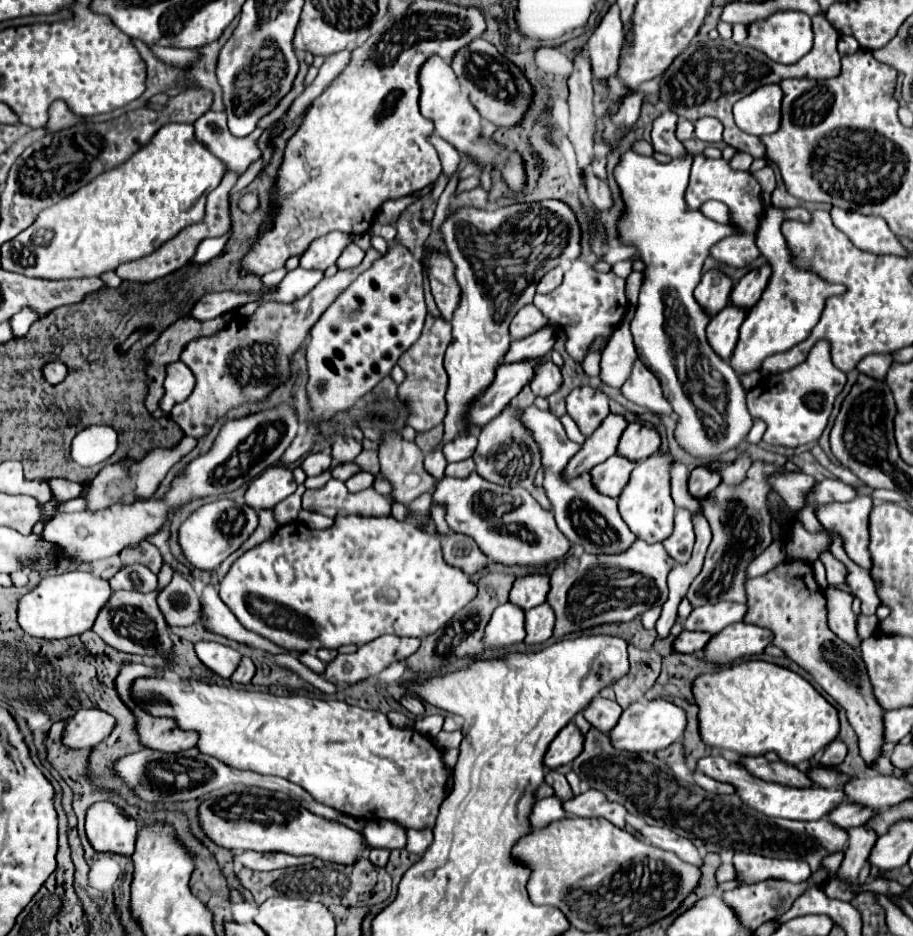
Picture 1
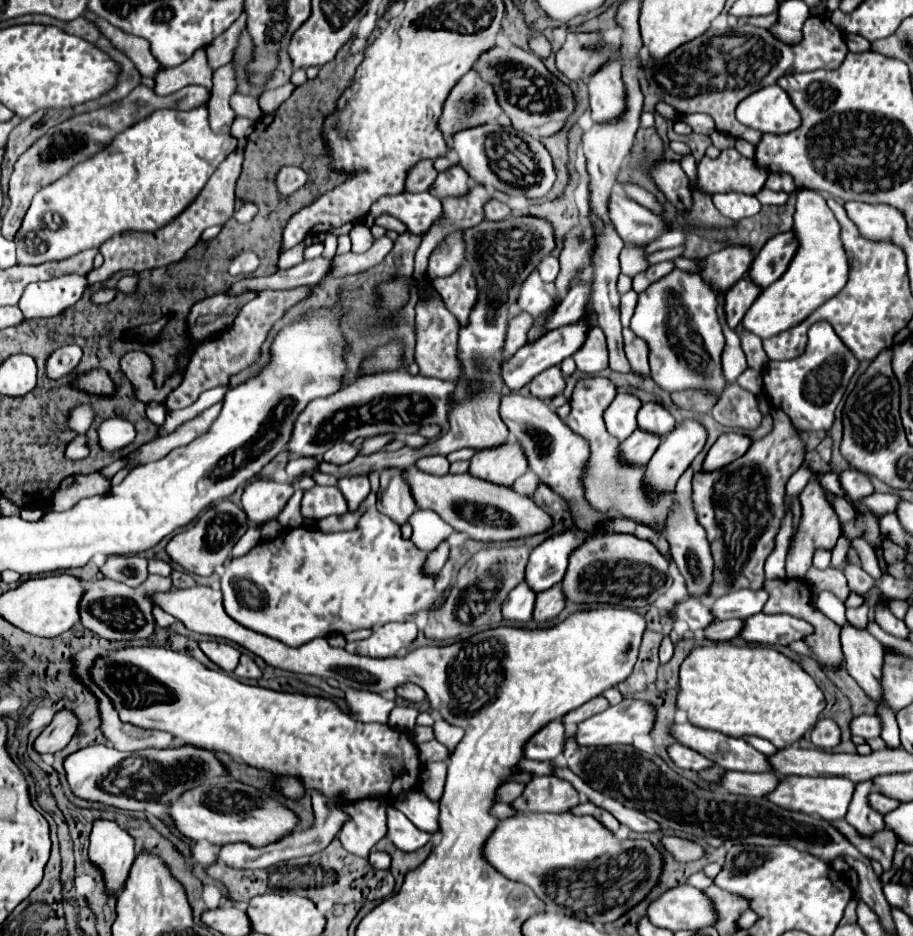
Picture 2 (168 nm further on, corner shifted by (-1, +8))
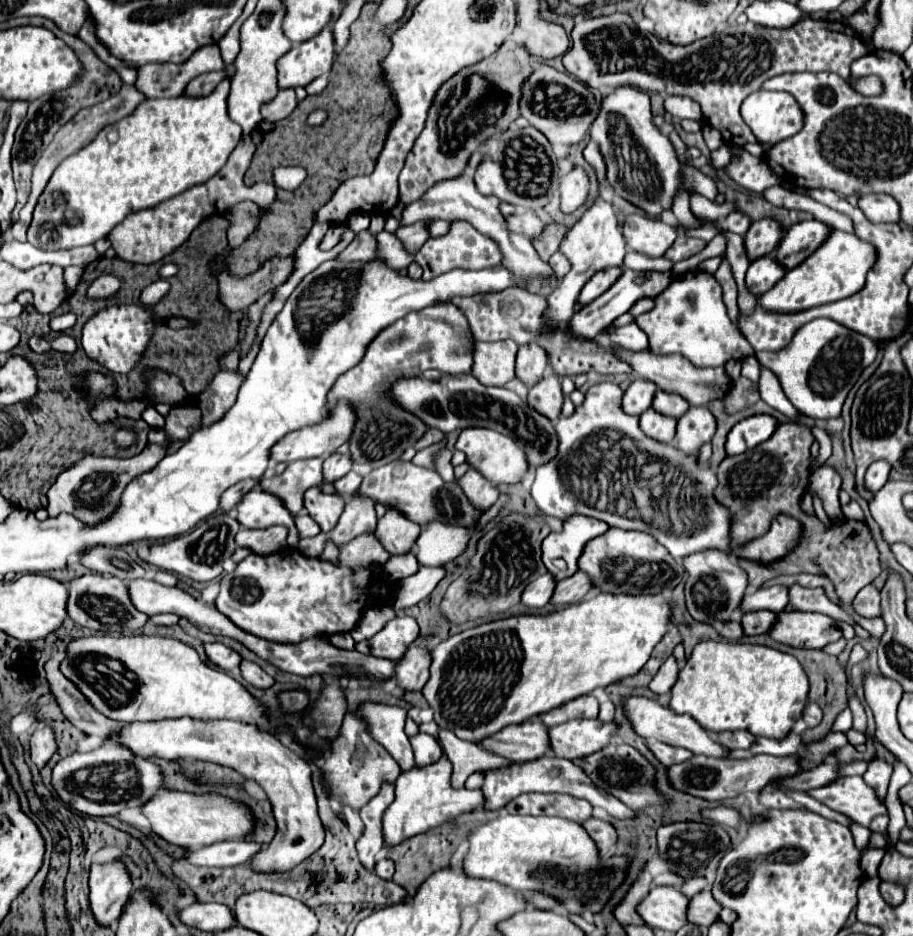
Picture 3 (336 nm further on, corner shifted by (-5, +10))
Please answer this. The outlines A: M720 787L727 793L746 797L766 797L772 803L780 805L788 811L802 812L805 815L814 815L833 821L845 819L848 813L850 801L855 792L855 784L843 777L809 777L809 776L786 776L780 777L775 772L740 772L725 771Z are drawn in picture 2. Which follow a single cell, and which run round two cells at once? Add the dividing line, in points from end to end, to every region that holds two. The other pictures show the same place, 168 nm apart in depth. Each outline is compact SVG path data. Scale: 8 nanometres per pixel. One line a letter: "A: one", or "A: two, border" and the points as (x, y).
A: two, border (782, 777), (772, 791), (765, 796)

